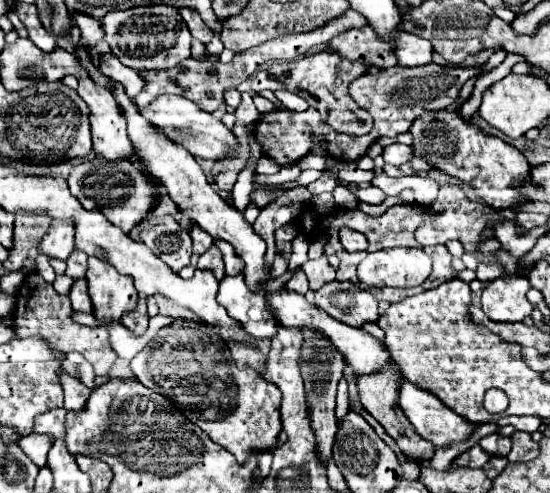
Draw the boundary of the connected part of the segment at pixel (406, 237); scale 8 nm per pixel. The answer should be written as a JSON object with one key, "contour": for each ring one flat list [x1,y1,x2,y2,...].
{"contour":[[394,205,390,207,382,217,368,217,364,215,362,211,338,211,334,215,326,215,322,219,322,231,330,235,330,241,326,243,326,251,324,255,338,255,342,257,340,261,342,263,350,263,350,271,356,273,356,257,348,255,348,251,340,245,338,241,338,231,342,227,350,227,350,229,356,229,360,233,366,235,368,239,368,249,366,251,378,251,378,249,392,248,392,247,419,247,419,243,414,237,415,229,423,222,424,213,422,209,414,209,414,207,408,207,408,205]]}

